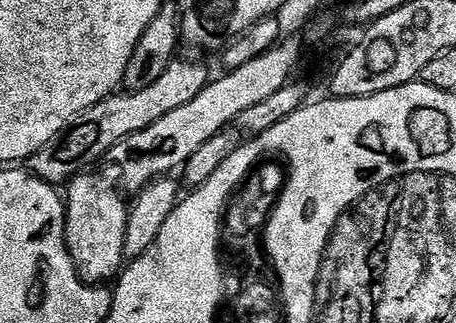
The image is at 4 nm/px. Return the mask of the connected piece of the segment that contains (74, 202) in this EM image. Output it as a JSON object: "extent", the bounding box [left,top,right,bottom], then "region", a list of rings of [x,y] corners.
{"extent":[65,171,130,287],"region":[[[86,171],[68,182],[65,242],[82,281],[86,285],[101,287],[112,282],[126,264],[125,236],[130,206],[124,201],[126,198],[118,186],[117,190],[107,178],[96,177],[95,174],[96,172]]]}

